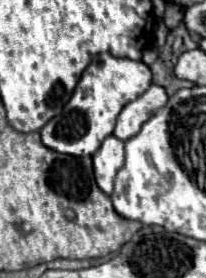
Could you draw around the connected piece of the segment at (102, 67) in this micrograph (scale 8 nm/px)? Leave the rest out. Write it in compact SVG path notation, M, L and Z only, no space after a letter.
M111 53L95 55L87 65L87 69L83 71L71 99L63 107L61 117L53 117L41 129L41 139L45 147L73 157L93 155L99 149L101 141L113 133L121 109L129 101L145 93L149 85L151 85L151 69L143 61L117 59Z

